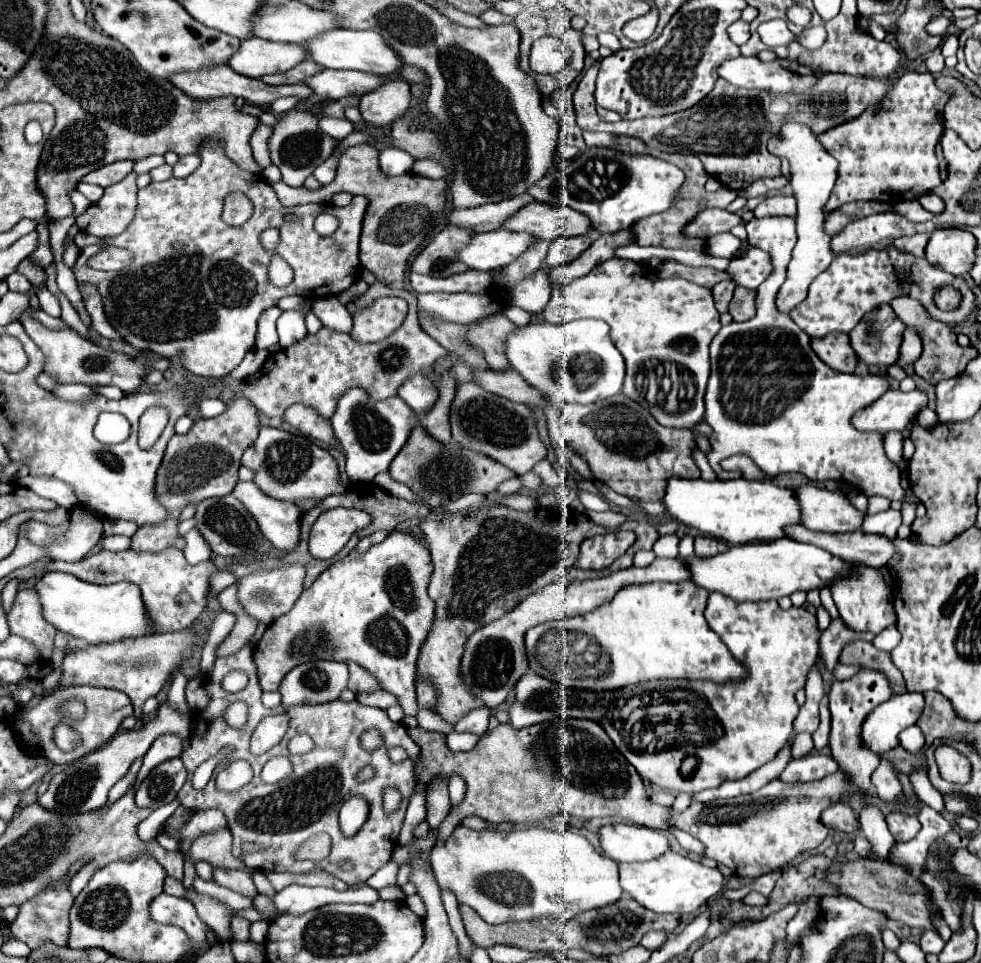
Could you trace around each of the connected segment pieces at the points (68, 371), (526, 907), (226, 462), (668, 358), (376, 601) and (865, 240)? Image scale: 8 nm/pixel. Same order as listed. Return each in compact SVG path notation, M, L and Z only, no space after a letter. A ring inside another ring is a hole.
M32 307L26 309L26 313L22 313L22 317L20 317L20 323L26 327L26 333L34 339L34 343L46 355L46 367L44 367L46 373L50 373L52 377L56 377L60 383L116 385L124 393L136 393L138 391L138 387L142 385L144 377L150 371L150 365L148 365L146 357L136 357L134 359L134 357L124 355L124 353L106 351L106 349L94 345L92 341L76 335L76 331L72 331L72 329L50 331L42 323L38 323L36 319L32 319L32 313L34 313Z
M458 825L444 843L430 851L430 863L438 885L456 895L460 905L472 907L486 923L498 925L502 919L524 921L542 915L556 915L570 921L586 909L600 909L620 899L618 863L596 853L578 833L558 833L546 827L526 829L482 829L474 831ZM562 897L568 905L556 901Z
M236 397L228 403L228 409L214 417L214 419L198 419L194 427L186 435L174 435L166 447L162 465L156 477L156 497L166 511L170 511L170 519L162 521L162 525L142 525L134 537L132 547L134 551L162 551L172 545L178 537L178 517L180 511L190 505L210 497L228 495L236 481L238 481L238 467L240 457L246 447L250 447L258 437L258 413L254 405L244 399Z
M610 259L610 261L604 261L602 265L596 265L588 275L572 281L570 285L564 285L560 291L552 291L552 297L544 309L544 319L546 321L552 321L552 303L556 303L556 309L566 309L566 311L576 311L576 317L572 319L560 319L560 323L568 323L568 321L574 321L574 319L600 319L604 323L610 325L610 339L612 343L616 345L616 349L622 353L624 361L626 361L626 379L624 379L624 387L622 387L622 393L634 401L638 401L646 411L650 411L650 415L660 423L660 425L666 425L666 427L694 427L702 415L704 415L704 391L706 391L706 381L708 381L708 375L710 375L710 343L714 339L714 335L718 333L720 329L720 313L716 311L714 307L714 301L712 301L712 293L710 289L706 287L700 287L696 283L690 283L686 279L660 279L656 275L656 271L652 271L650 267L638 263L638 261L622 261L622 259ZM682 339L690 339L694 345L690 345L690 351L688 353L682 353L678 349L678 341Z
M392 531L380 545L372 545L364 553L350 551L344 559L322 571L312 587L302 591L294 607L268 625L262 639L254 645L254 663L258 667L260 687L264 691L278 691L284 675L306 661L354 661L376 677L384 691L396 695L406 715L414 717L418 709L414 691L416 659L434 621L434 603L426 593L430 573L432 561L428 549L418 539L402 531Z
M894 213L868 215L864 219L854 219L852 223L846 225L846 229L842 229L840 235L834 235L832 251L836 255L838 253L866 253L868 249L886 247L902 235L912 235L918 229L920 225L914 225Z

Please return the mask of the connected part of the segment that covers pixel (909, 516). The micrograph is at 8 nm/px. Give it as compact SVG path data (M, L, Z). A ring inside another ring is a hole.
M906 491L906 501L902 501L902 521L904 521L906 525L910 525L910 523L914 521L914 509L916 509L916 505L918 505L918 501L914 503L914 499L910 499L908 493L910 493L910 491Z

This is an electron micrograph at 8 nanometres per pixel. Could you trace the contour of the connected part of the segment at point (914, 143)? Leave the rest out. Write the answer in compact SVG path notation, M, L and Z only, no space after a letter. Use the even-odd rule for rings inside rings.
M908 71L894 89L890 89L878 105L870 105L862 117L820 133L820 145L838 161L838 179L824 205L826 213L850 201L878 199L896 203L916 199L940 185L934 147L942 135L942 109L948 99L950 93L940 91L930 73Z

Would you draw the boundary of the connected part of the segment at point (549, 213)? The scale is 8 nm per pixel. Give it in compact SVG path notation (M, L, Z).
M528 203L518 209L502 225L506 231L530 233L536 239L554 241L558 237L586 235L590 231L590 221L586 215L570 207L550 207L544 203Z

